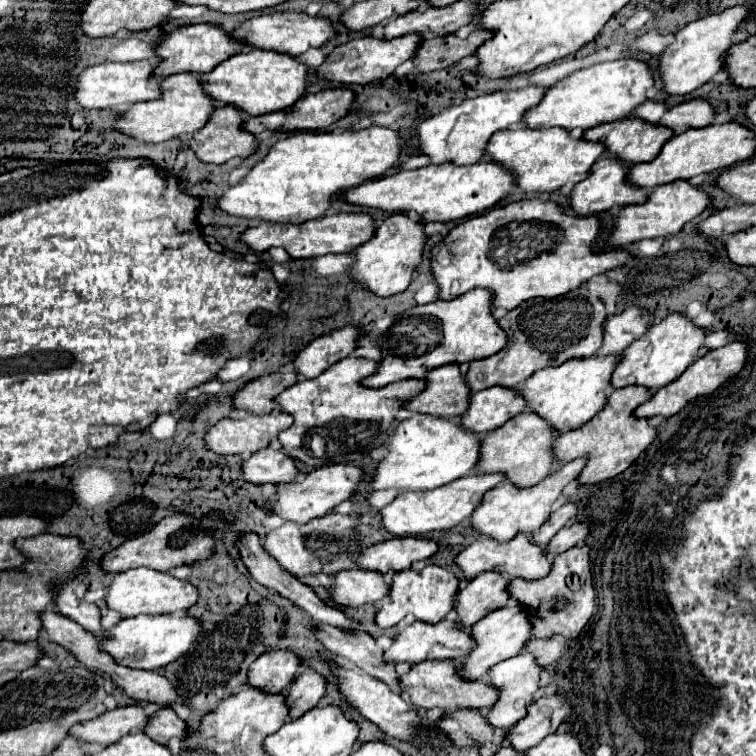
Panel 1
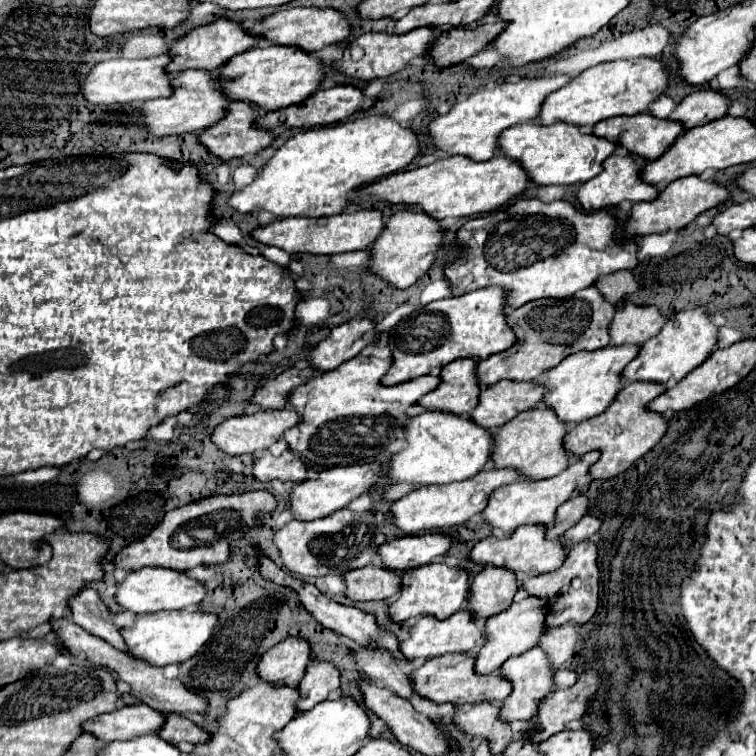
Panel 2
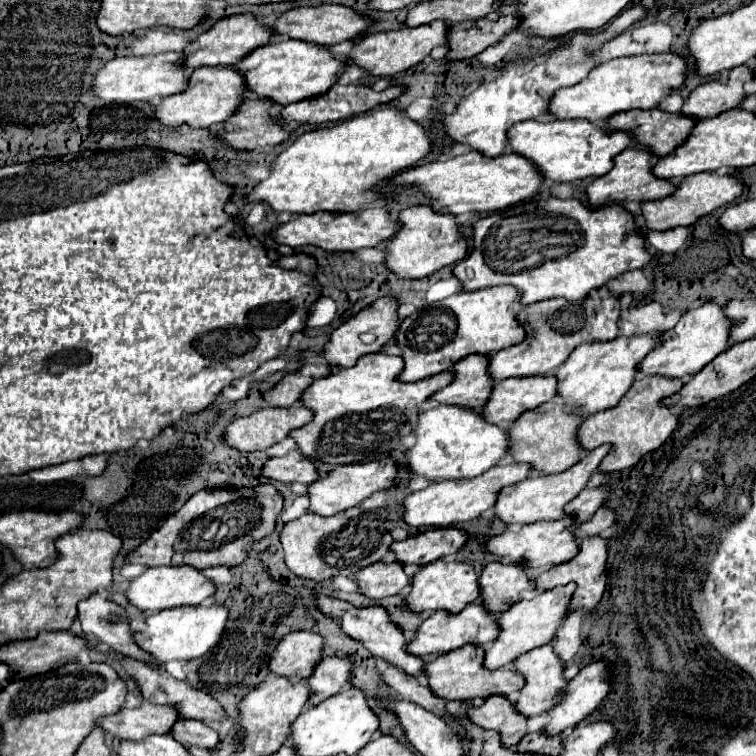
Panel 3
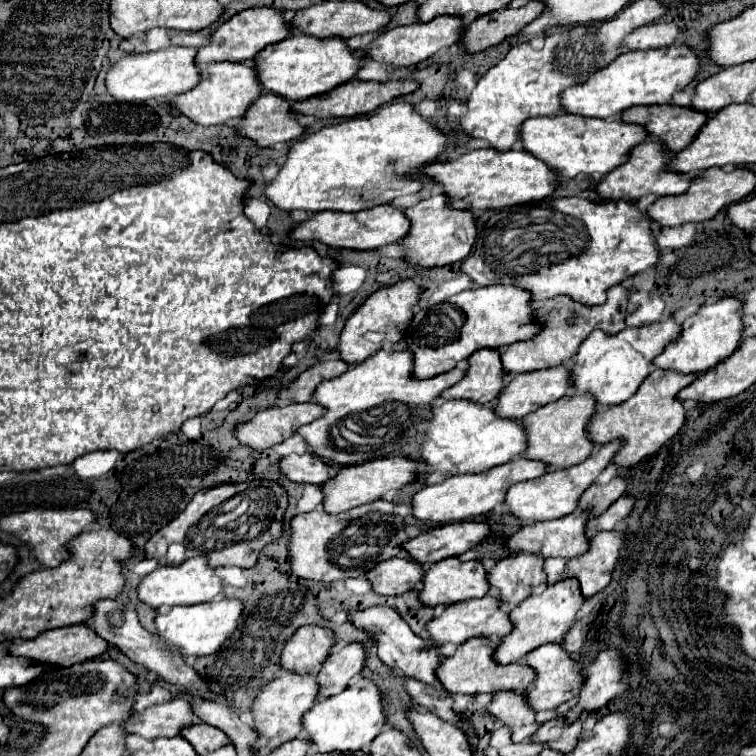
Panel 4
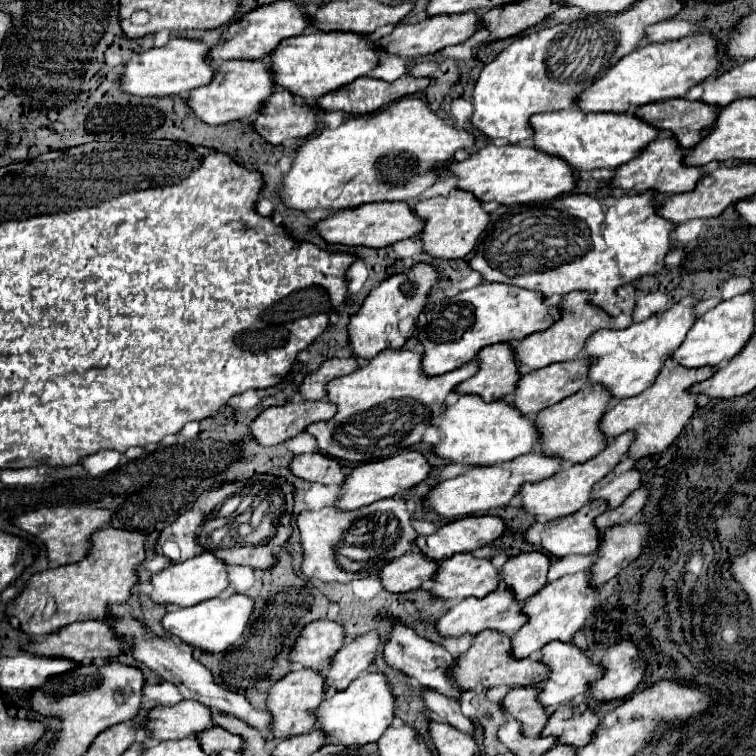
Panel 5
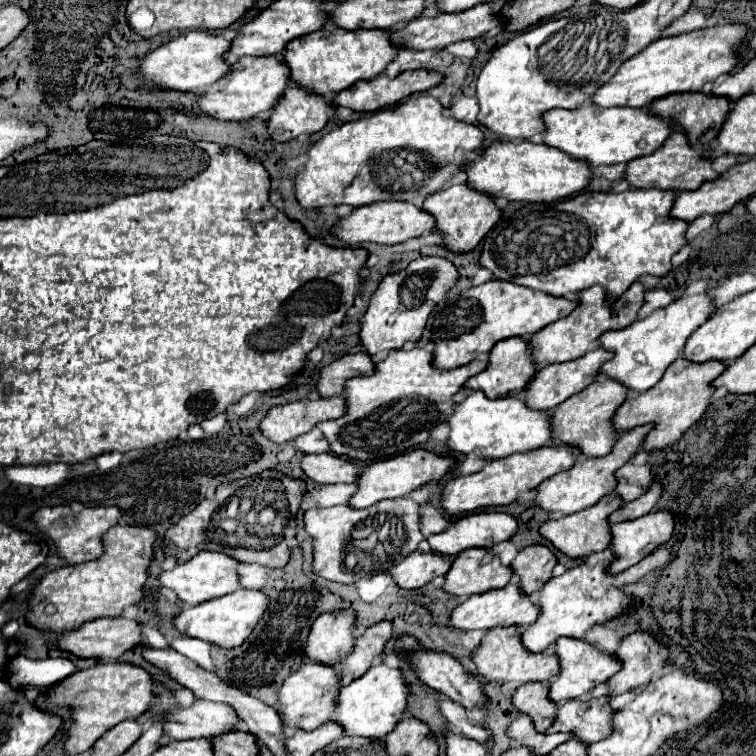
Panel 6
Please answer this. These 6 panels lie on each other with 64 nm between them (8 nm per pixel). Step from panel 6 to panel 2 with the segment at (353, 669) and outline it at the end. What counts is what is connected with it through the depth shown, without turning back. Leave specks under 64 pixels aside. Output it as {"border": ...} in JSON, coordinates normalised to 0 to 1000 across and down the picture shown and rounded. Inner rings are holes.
{"border":[[[413,873],[405,894],[397,902],[397,934],[394,939],[410,939],[421,929],[431,926],[437,915],[450,913],[450,884],[439,876]]]}

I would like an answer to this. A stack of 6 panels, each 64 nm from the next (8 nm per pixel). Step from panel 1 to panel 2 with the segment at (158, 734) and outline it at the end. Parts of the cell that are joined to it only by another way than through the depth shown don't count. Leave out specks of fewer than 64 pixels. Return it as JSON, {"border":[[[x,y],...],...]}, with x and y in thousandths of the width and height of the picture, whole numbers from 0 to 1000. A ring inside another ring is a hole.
{"border":[[[222,944],[217,963],[212,966],[212,974],[228,984],[238,984],[238,981],[251,981],[251,984],[270,984],[270,979],[275,979],[278,968],[267,966],[265,960],[259,960],[254,952],[235,947],[235,944]]]}

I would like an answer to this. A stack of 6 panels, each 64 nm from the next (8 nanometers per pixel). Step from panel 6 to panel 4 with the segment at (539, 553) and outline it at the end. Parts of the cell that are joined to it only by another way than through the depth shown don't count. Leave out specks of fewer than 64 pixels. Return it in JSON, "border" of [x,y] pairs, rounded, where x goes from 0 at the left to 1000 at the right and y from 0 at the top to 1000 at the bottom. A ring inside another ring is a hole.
{"border":[[[685,733],[664,738],[648,757],[646,767],[651,778],[659,778],[659,791],[667,799],[683,802],[693,791],[698,791],[706,778],[722,772],[720,741],[704,733]]]}

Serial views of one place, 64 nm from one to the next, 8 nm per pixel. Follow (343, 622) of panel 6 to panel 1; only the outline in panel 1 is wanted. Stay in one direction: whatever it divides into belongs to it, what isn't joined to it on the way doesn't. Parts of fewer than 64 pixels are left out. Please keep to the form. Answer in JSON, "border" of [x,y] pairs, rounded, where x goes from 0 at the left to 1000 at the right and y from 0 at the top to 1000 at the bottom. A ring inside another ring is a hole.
{"border":[[[386,860],[352,862],[331,881],[328,902],[352,915],[373,915],[392,899],[397,881],[399,873]]]}

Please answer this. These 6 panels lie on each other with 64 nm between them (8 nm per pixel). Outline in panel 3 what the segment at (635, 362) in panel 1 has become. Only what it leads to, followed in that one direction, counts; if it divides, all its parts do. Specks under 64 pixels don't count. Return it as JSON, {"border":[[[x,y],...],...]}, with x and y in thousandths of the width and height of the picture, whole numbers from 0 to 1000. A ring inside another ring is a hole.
{"border":[[[931,402],[921,410],[910,410],[899,426],[876,442],[876,455],[862,463],[847,481],[847,492],[860,497],[860,495],[873,495],[884,500],[902,500],[910,503],[931,481],[942,479],[952,466],[966,460],[966,437],[968,437],[968,423],[960,418],[960,402]]]}

